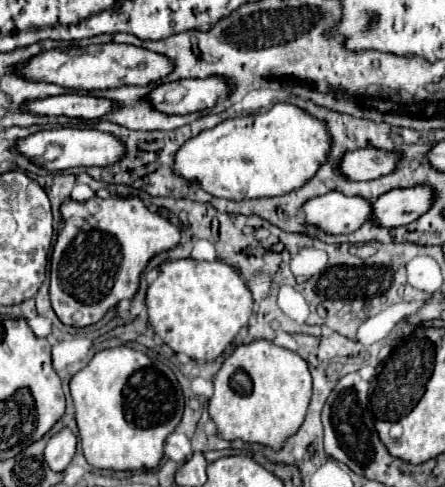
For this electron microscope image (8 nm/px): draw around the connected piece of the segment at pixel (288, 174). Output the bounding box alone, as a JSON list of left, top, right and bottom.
[173,104,329,200]

